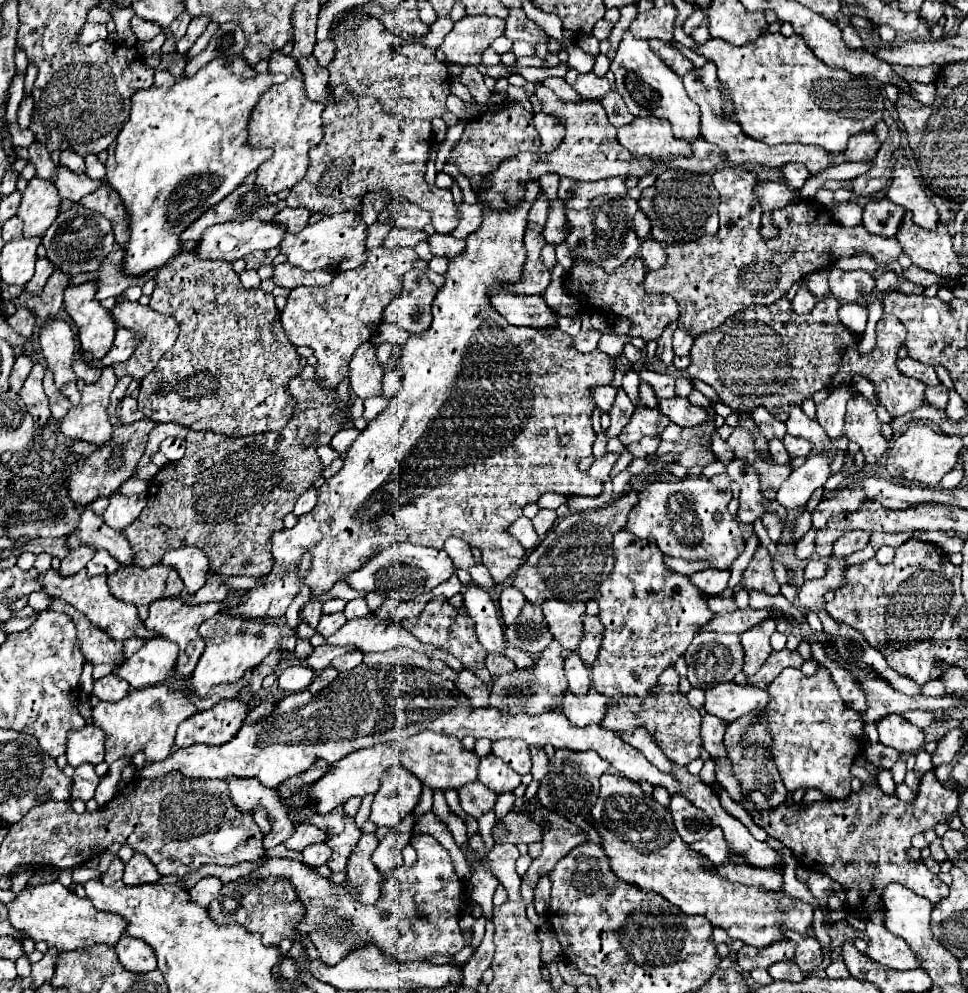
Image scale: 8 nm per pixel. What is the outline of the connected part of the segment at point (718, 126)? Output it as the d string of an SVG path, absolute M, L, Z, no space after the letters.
M707 62L703 68L699 70L691 70L691 74L683 76L685 88L689 98L699 106L701 114L703 114L703 126L701 126L701 136L711 142L717 144L723 152L725 158L733 164L761 164L761 166L781 166L787 162L799 162L803 164L811 174L819 174L821 170L829 168L833 164L831 156L819 148L819 146L805 146L805 144L795 144L795 146L767 146L761 142L755 142L753 138L747 138L743 134L743 130L739 130L739 124L733 118L725 118L725 110L723 110L723 100L721 100L721 90L719 90L719 80L715 74L715 66L711 66L711 62Z

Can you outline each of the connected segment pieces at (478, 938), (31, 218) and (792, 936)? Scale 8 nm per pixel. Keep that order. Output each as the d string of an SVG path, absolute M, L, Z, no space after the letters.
M484 916L479 917L475 921L475 924L473 926L474 936L472 938L473 954L475 953L475 950L477 950L478 946L480 945L480 943L481 943L483 937L484 937L486 922L487 922L487 920Z
M33 178L29 180L27 190L23 192L23 200L17 216L23 220L25 236L43 236L53 220L59 216L61 196L51 182Z
M785 930L785 938L795 942L795 954L793 954L793 962L803 970L803 972L813 972L821 966L823 962L823 954L821 954L821 946L817 942L817 938L811 936L803 936L791 930Z

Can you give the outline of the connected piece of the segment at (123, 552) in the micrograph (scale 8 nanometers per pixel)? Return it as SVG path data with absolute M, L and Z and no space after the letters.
M85 508L81 514L79 530L75 530L75 534L67 536L67 540L69 540L71 548L89 546L93 550L107 550L123 566L131 566L133 558L135 558L125 534L109 528L103 522L103 518L89 508Z

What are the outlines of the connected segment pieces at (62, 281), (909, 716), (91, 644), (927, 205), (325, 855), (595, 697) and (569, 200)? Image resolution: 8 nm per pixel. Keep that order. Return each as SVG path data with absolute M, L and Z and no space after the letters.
M55 270L49 276L47 286L43 288L41 296L31 296L29 292L21 294L23 306L29 308L41 320L57 318L57 314L61 310L61 304L63 304L63 292L65 292L67 286L69 286L69 276L63 274L61 270Z
M911 710L907 714L903 714L903 718L919 728L933 728L937 724L935 714L933 712L923 712L923 710Z
M53 598L51 610L65 612L73 618L85 660L89 660L93 664L113 664L113 666L123 664L123 660L121 660L123 658L123 642L113 640L107 632L103 632L95 624L91 624L79 610L75 610L73 606L69 606L65 602L59 602L57 598Z
M897 158L893 178L887 190L887 198L905 210L913 212L913 222L921 228L935 230L939 224L939 212L927 196L921 180L913 174L907 158Z
M323 842L323 844L311 844L303 850L303 862L307 866L321 866L329 860L331 856L331 848Z
M567 690L567 696L559 704L559 712L563 712L577 726L587 726L587 722L599 724L611 702L615 704L613 698L601 696L597 690L589 690L585 696L575 696Z
M625 176L611 178L611 180L597 180L597 182L581 182L573 178L559 178L559 198L567 206L567 210L585 210L589 202L601 194L627 194Z

